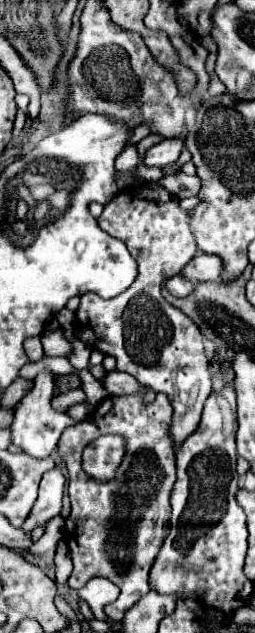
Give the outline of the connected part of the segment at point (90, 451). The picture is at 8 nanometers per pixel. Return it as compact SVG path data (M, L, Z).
M116 434L100 436L94 440L82 456L84 470L98 478L98 480L110 480L114 476L114 470L120 466L124 458L124 438Z

